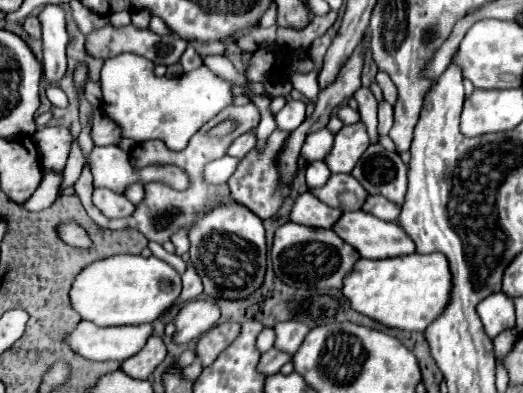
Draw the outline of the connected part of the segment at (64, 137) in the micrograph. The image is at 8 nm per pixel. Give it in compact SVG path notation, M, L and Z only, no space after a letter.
M44 128L34 134L34 144L38 148L42 172L46 170L62 170L70 152L72 136L66 128Z

